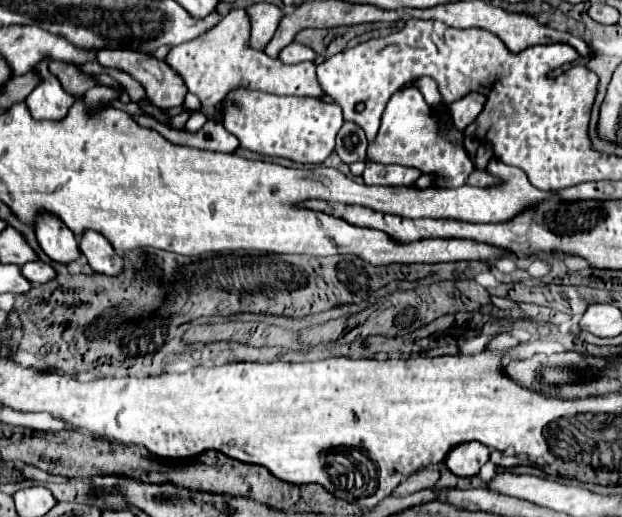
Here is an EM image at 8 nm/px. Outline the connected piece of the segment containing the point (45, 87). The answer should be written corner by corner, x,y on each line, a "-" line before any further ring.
43,58
35,64
35,74
39,76
39,84
35,90
25,98
25,104
31,110
35,120
61,120
67,116
75,98
67,94
59,80
49,72
49,58

